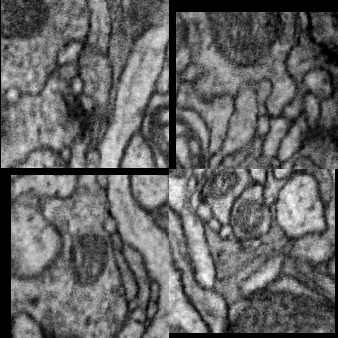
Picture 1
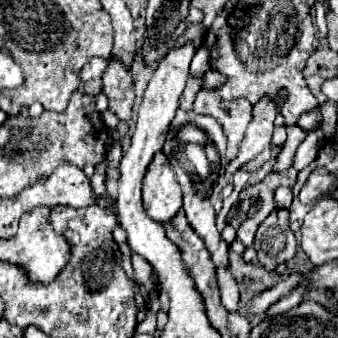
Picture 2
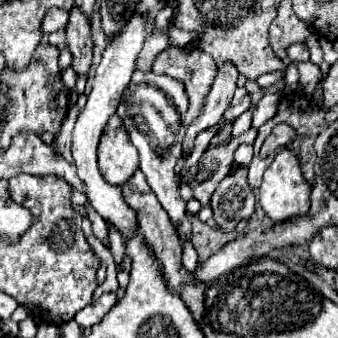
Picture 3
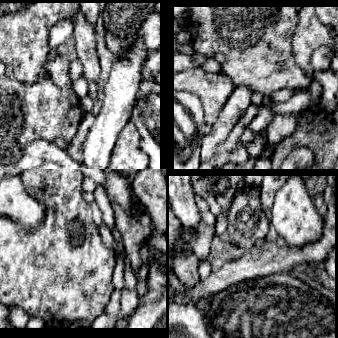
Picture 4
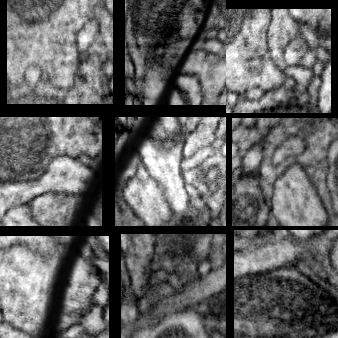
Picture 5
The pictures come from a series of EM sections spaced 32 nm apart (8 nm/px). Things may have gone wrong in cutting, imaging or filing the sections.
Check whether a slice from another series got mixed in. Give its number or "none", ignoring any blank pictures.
none

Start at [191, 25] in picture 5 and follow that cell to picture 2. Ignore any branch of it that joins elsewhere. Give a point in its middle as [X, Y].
[194, 32]

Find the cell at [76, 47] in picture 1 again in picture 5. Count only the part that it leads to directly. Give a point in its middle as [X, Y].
[85, 38]

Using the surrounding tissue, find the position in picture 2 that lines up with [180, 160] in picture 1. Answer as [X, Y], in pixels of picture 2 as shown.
[196, 167]

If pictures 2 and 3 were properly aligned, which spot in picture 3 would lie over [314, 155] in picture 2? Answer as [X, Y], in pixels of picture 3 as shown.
[274, 111]

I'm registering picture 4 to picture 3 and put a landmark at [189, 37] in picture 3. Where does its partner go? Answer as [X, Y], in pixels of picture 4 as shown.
[206, 60]

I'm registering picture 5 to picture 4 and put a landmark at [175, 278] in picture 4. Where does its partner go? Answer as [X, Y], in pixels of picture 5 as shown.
[175, 277]

